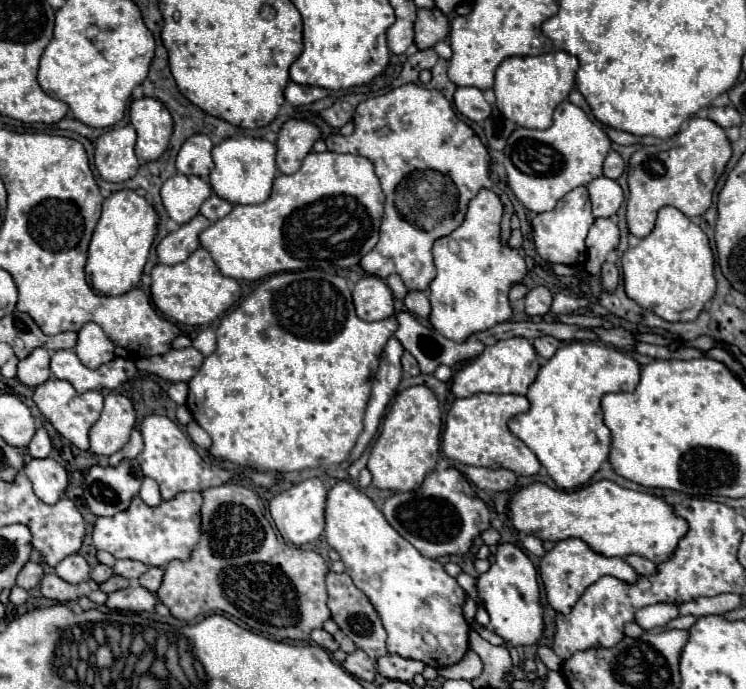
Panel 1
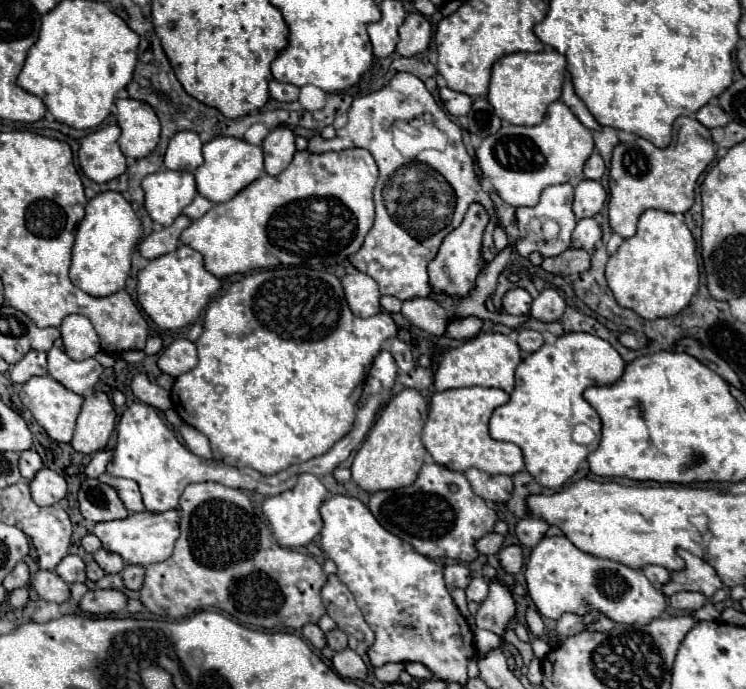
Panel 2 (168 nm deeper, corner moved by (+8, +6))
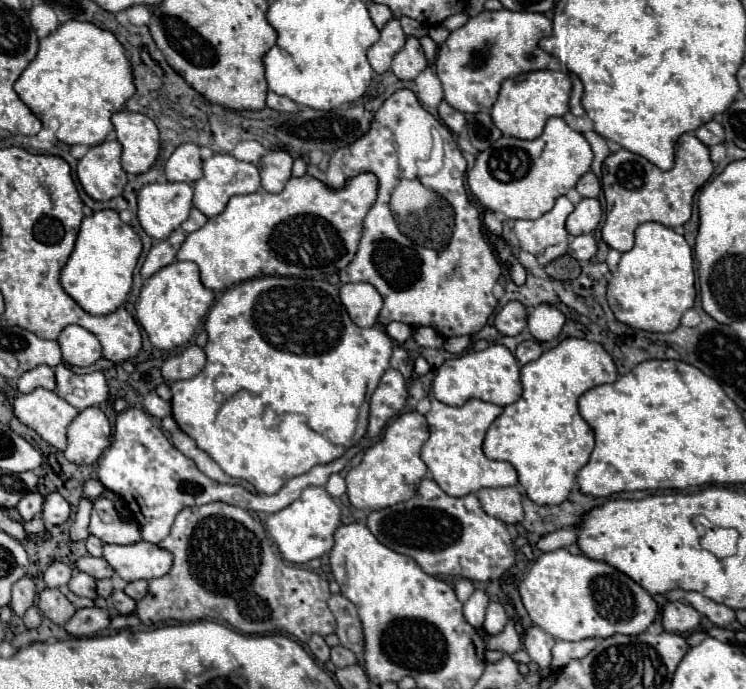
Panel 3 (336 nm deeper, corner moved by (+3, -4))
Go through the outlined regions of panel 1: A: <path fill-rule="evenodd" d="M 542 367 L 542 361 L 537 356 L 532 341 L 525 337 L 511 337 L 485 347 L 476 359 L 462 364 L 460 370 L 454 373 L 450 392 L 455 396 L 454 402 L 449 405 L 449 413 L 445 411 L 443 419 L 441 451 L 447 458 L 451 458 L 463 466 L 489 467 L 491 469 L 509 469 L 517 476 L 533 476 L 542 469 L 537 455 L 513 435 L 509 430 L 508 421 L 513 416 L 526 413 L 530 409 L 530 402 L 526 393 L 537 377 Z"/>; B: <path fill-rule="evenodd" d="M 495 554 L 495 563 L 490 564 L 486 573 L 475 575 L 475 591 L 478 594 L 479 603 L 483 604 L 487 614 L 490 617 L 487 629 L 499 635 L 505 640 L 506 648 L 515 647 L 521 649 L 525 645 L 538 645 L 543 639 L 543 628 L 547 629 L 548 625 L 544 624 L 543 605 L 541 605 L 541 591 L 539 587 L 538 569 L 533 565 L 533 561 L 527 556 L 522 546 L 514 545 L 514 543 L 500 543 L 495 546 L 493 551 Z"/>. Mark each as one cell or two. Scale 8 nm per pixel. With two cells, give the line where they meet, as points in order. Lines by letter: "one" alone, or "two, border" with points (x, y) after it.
A: two, border (525, 395), (477, 392), (470, 396), (456, 398)
B: one

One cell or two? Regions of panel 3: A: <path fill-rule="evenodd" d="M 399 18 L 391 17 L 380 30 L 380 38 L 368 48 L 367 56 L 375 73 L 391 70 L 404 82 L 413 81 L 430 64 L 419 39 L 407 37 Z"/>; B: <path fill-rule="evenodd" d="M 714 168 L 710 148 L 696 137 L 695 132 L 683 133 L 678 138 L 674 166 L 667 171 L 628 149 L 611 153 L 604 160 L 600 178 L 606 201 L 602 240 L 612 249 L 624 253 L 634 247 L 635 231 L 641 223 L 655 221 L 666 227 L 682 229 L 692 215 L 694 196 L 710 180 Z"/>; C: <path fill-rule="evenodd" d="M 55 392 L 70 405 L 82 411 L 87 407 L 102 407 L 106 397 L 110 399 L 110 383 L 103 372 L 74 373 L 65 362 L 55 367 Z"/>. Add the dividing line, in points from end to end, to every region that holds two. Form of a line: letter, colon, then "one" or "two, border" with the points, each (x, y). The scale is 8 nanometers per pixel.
A: two, border (407, 37), (401, 49), (391, 59), (391, 69)
B: one
C: one

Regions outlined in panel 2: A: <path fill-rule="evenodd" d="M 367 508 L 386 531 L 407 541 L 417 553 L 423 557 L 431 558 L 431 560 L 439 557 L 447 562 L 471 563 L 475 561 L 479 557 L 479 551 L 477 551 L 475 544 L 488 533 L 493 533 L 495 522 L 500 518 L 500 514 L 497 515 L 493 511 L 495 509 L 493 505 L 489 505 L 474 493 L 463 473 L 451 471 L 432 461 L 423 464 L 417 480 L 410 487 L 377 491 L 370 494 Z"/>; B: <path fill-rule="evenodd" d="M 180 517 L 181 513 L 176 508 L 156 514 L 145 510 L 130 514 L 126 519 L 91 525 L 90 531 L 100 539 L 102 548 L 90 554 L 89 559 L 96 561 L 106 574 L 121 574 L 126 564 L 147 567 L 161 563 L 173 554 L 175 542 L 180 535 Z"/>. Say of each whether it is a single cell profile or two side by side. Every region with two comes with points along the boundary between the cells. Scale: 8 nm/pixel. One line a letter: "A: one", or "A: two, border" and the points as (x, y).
A: one
B: two, border (102, 548), (116, 552), (125, 564)

